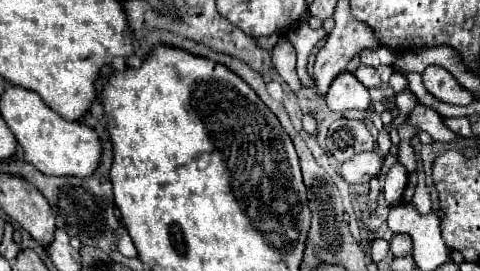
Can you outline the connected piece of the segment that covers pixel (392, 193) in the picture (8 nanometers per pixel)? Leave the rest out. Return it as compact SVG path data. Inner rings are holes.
M393 165L387 175L385 175L385 185L383 185L383 197L387 203L397 203L399 197L403 195L403 189L407 185L407 171L401 165Z

